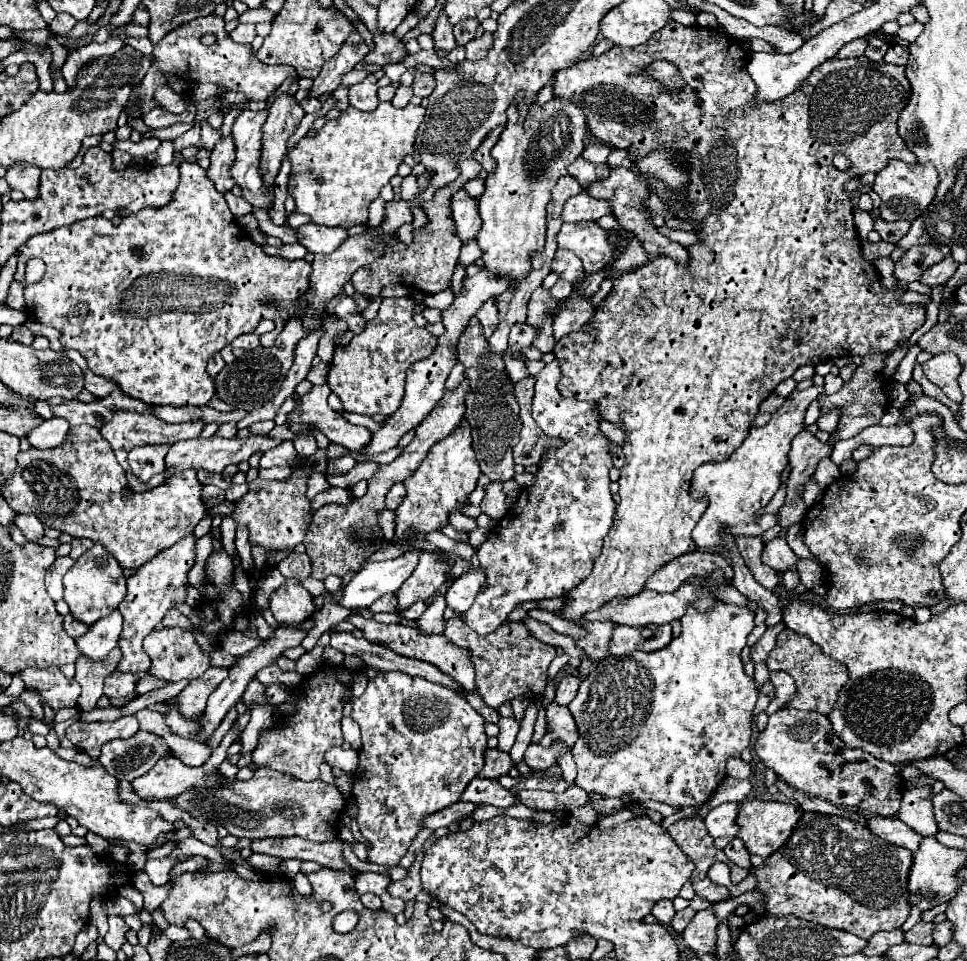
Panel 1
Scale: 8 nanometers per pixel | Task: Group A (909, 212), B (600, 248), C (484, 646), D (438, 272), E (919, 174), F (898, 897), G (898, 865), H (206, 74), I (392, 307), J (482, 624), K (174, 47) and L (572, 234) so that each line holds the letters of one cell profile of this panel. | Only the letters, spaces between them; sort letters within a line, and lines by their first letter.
A E
B L
C
D
F G
H K
I
J

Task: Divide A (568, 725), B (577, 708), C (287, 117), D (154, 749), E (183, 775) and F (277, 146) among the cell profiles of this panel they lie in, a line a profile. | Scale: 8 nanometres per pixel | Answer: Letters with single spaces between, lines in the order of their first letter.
A
B
C F
D
E

